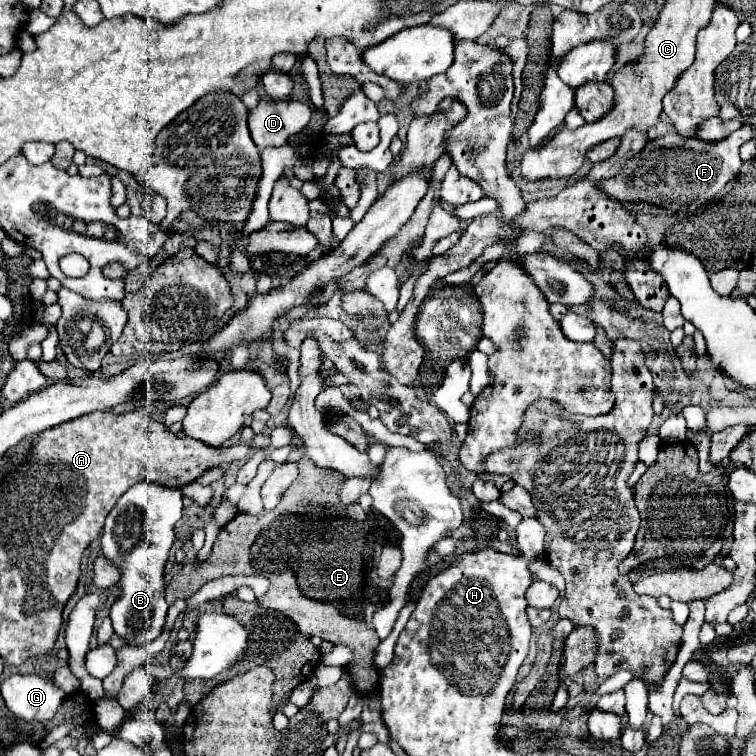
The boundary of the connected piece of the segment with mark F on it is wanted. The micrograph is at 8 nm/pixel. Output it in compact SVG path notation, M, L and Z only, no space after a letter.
M744 125L720 143L666 133L650 139L640 153L628 159L618 175L598 181L598 187L606 197L620 203L652 203L672 213L696 213L740 173L740 147L752 139L754 131L750 125Z

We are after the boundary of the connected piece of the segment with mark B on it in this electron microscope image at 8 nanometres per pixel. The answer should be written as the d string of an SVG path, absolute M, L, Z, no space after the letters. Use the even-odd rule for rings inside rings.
M138 481L132 489L128 489L118 499L114 509L106 517L104 533L112 533L112 535L102 535L102 551L108 559L114 559L114 563L122 569L122 579L118 583L120 585L120 597L114 601L112 609L110 609L110 619L112 619L114 633L118 637L122 637L128 645L144 647L162 633L162 627L164 627L164 621L166 621L166 611L168 611L168 603L164 599L164 565L166 565L166 559L170 555L170 547L176 539L174 537L174 523L180 517L182 517L182 493L178 489L172 489L172 487L162 487L154 481ZM122 535L134 537L136 545L132 549L122 549L120 547Z

